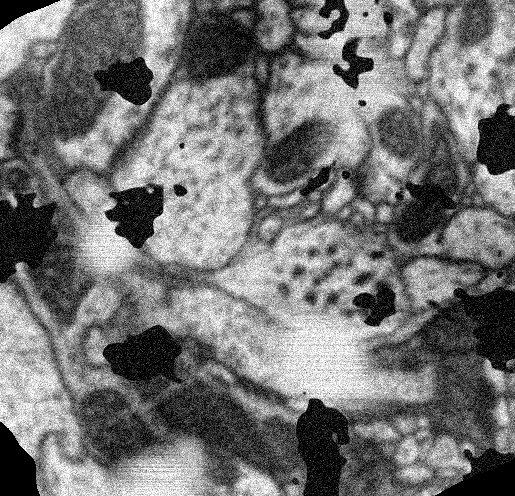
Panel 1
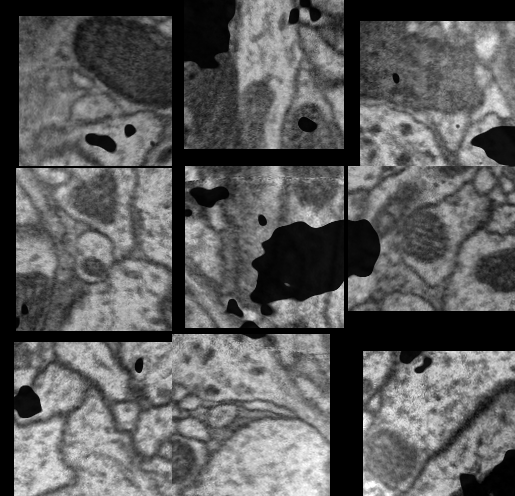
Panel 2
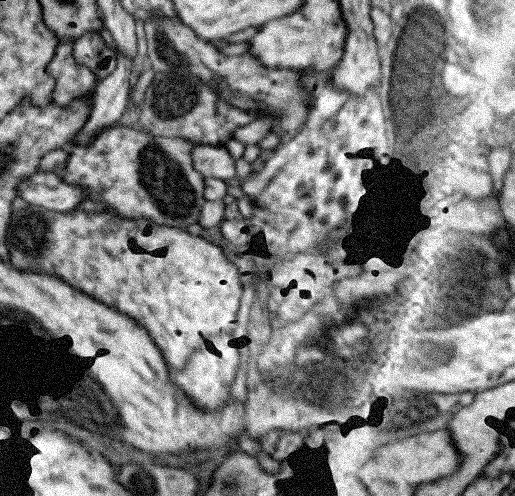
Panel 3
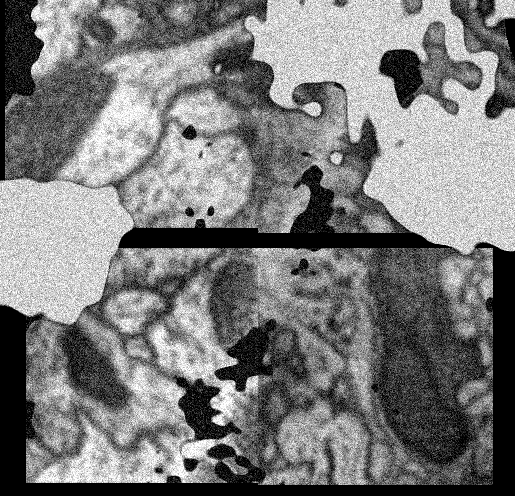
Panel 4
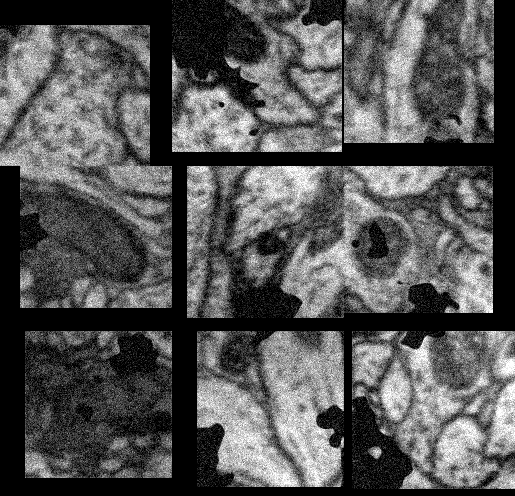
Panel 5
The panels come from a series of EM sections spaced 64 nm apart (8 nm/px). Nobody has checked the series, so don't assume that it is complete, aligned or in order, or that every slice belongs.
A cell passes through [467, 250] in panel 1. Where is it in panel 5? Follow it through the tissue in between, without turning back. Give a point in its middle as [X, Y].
[458, 464]

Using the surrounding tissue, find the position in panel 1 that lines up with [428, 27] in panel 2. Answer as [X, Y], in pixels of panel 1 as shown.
[407, 423]

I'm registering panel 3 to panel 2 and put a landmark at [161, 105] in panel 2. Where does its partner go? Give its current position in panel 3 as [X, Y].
[390, 95]

